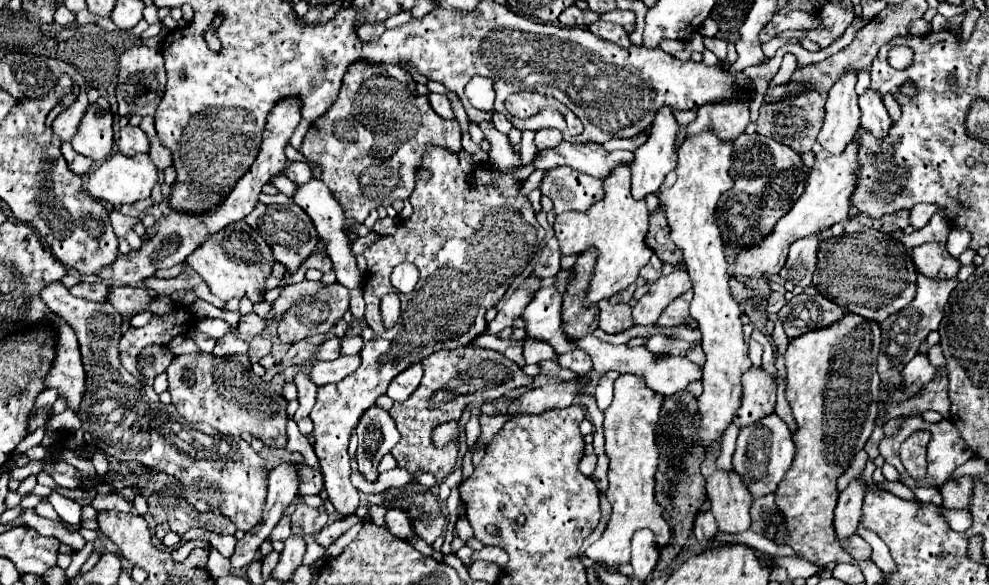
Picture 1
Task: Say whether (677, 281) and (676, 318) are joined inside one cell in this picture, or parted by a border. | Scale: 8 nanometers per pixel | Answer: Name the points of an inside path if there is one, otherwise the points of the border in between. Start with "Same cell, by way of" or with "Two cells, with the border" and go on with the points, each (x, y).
Two cells, with the border (657, 325), (662, 312), (665, 312), (670, 302), (673, 302), (678, 296), (685, 294), (688, 290), (693, 290)

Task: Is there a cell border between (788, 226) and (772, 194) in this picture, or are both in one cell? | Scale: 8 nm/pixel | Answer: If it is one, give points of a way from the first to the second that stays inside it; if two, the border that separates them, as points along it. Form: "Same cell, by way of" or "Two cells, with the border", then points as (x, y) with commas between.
Two cells, with the border (764, 239), (766, 236), (772, 235), (777, 221), (780, 221), (791, 210), (791, 207), (803, 193)

